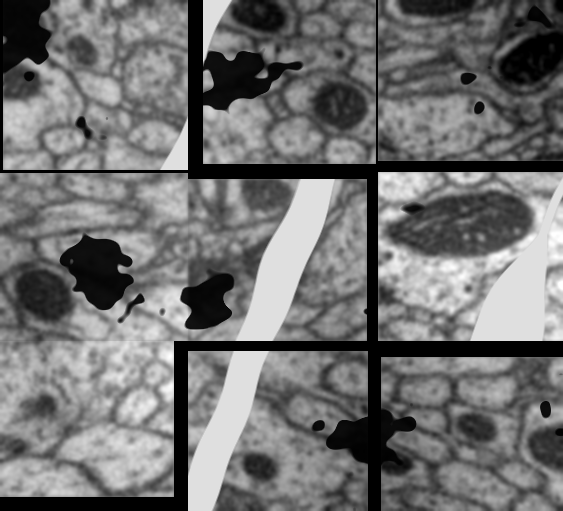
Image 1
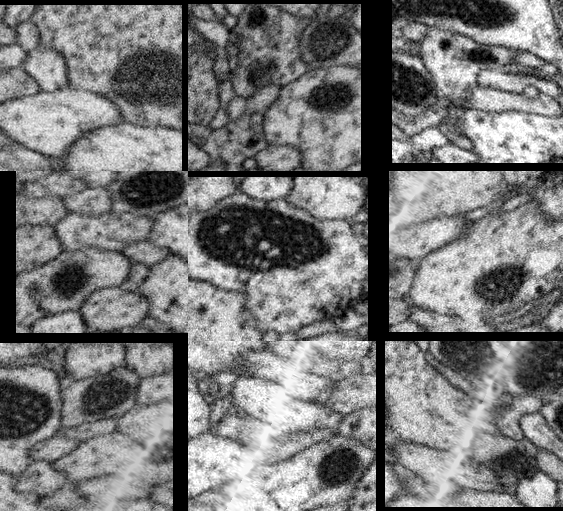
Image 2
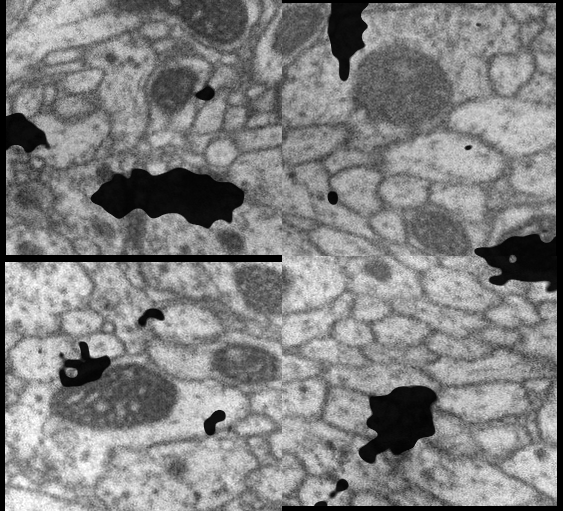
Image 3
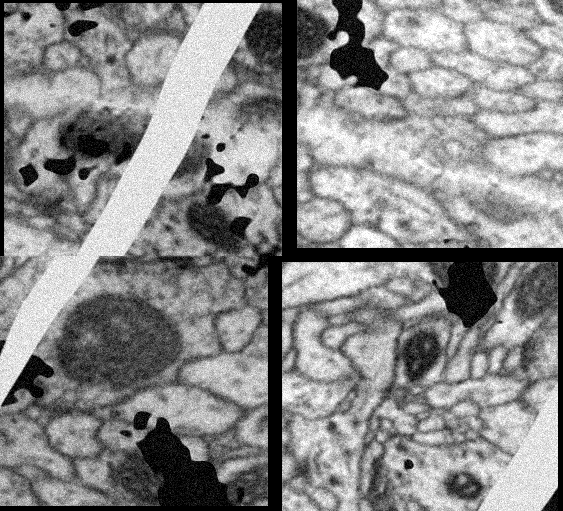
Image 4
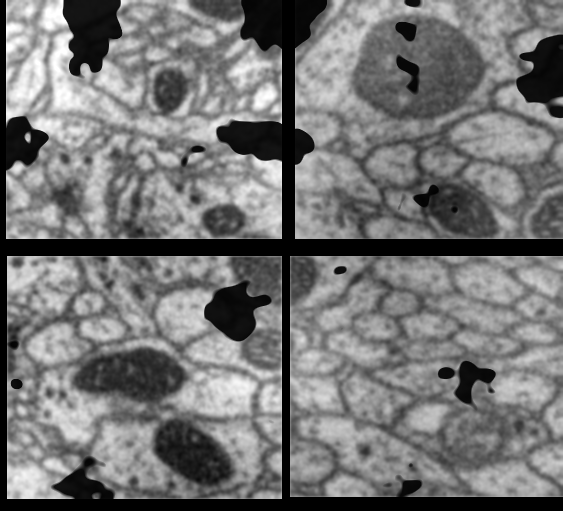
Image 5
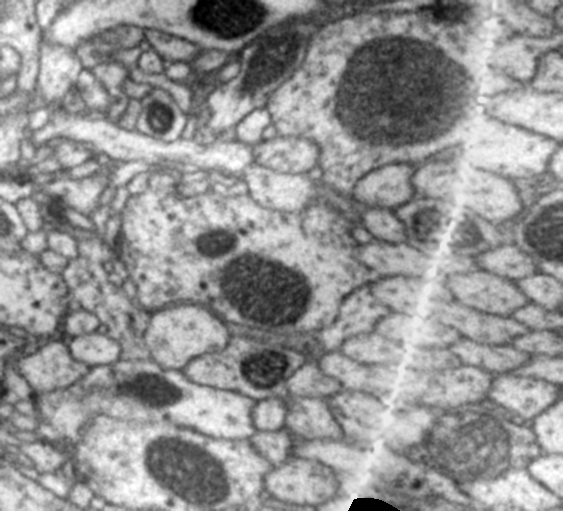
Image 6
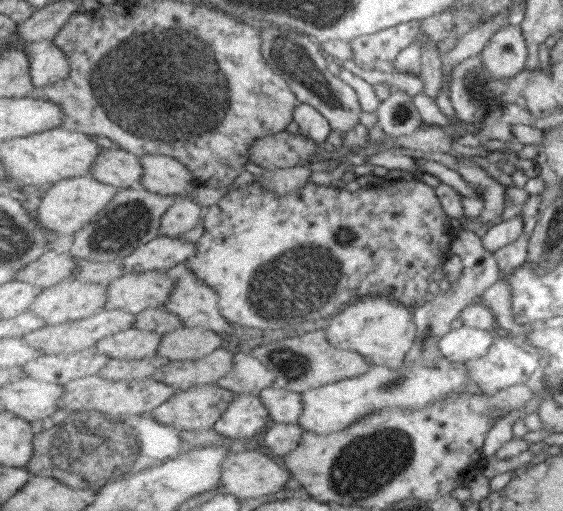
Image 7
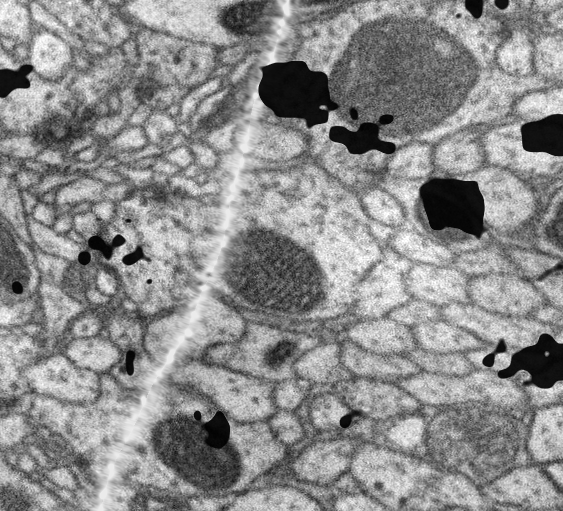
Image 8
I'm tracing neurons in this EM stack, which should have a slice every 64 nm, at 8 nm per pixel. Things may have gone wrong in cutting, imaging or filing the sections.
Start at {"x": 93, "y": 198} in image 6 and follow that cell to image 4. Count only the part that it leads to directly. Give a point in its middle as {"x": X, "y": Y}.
{"x": 330, "y": 451}

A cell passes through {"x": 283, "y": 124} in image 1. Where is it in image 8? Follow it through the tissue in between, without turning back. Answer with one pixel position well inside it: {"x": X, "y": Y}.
{"x": 322, "y": 463}

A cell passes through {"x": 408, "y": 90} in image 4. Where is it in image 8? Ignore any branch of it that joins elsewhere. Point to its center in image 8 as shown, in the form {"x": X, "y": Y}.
{"x": 381, "y": 336}

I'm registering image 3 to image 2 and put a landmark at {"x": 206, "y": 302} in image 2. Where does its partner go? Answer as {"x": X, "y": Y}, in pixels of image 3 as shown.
{"x": 160, "y": 463}

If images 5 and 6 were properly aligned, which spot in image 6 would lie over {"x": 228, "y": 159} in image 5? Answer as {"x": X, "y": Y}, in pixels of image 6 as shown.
{"x": 220, "y": 183}

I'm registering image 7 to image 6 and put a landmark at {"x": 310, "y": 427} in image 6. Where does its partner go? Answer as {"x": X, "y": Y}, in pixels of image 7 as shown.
{"x": 250, "y": 420}

